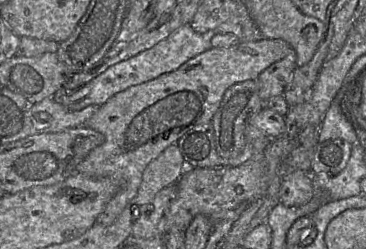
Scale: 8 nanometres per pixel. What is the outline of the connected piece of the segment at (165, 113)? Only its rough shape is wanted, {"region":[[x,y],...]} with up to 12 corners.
{"region":[[279,38],[212,47],[99,106],[105,142],[76,174],[121,190],[115,222],[147,166],[211,124],[232,85],[291,51]]}

